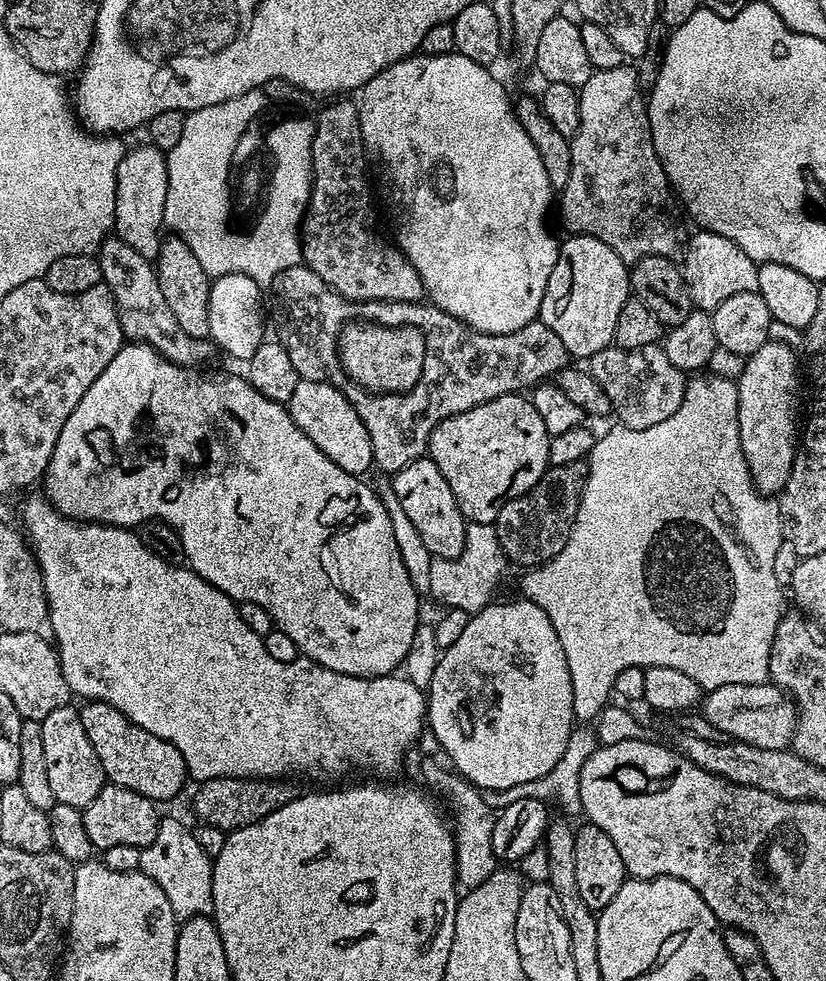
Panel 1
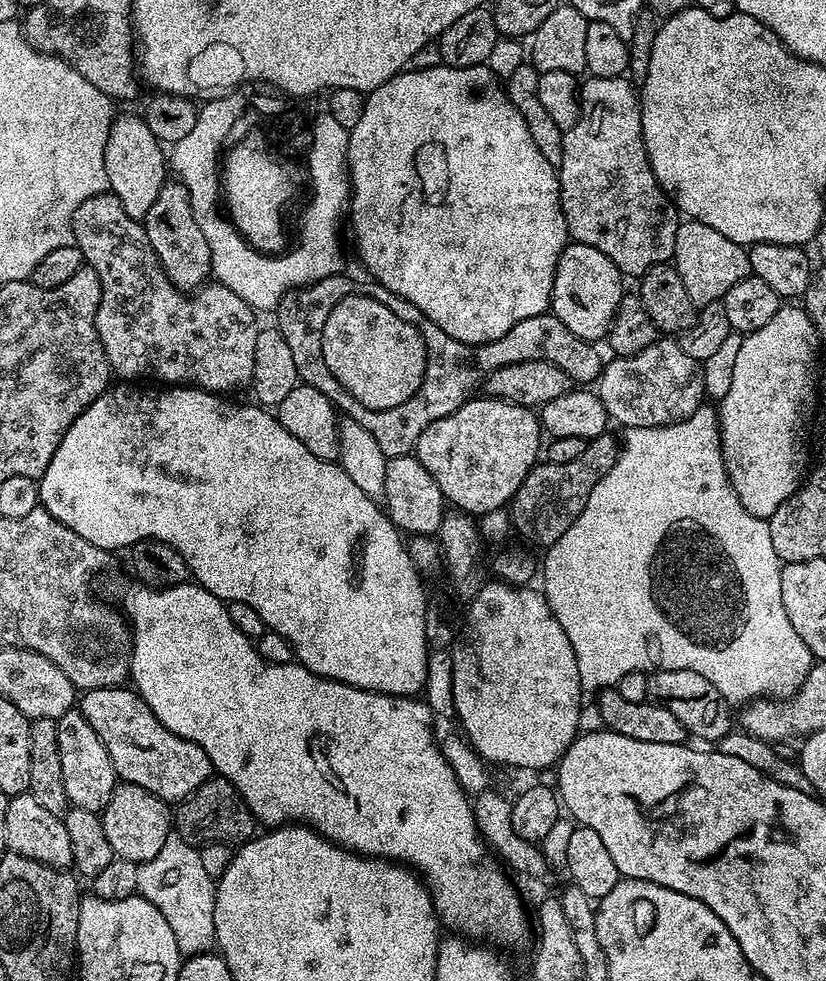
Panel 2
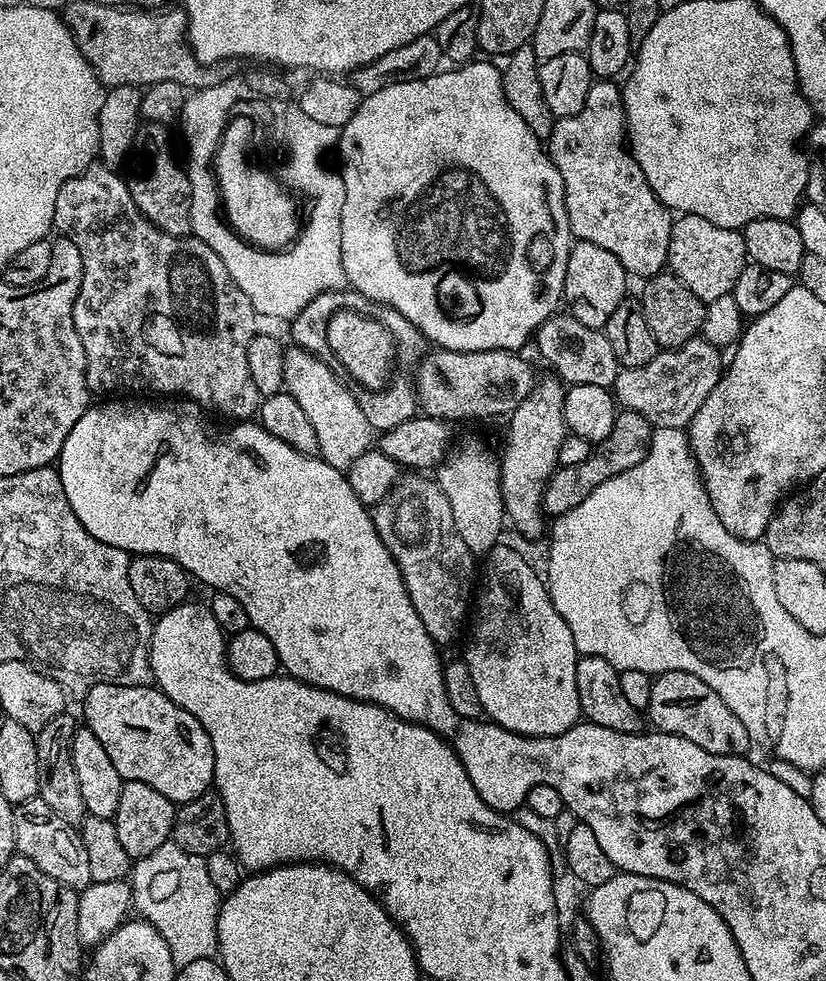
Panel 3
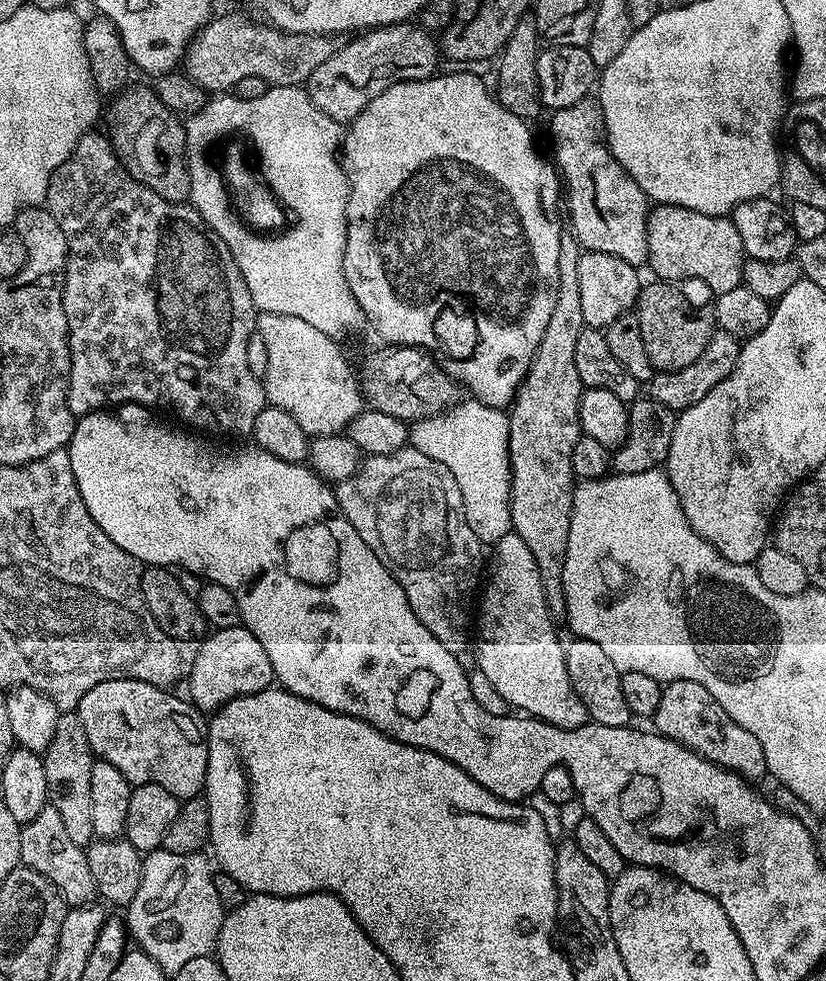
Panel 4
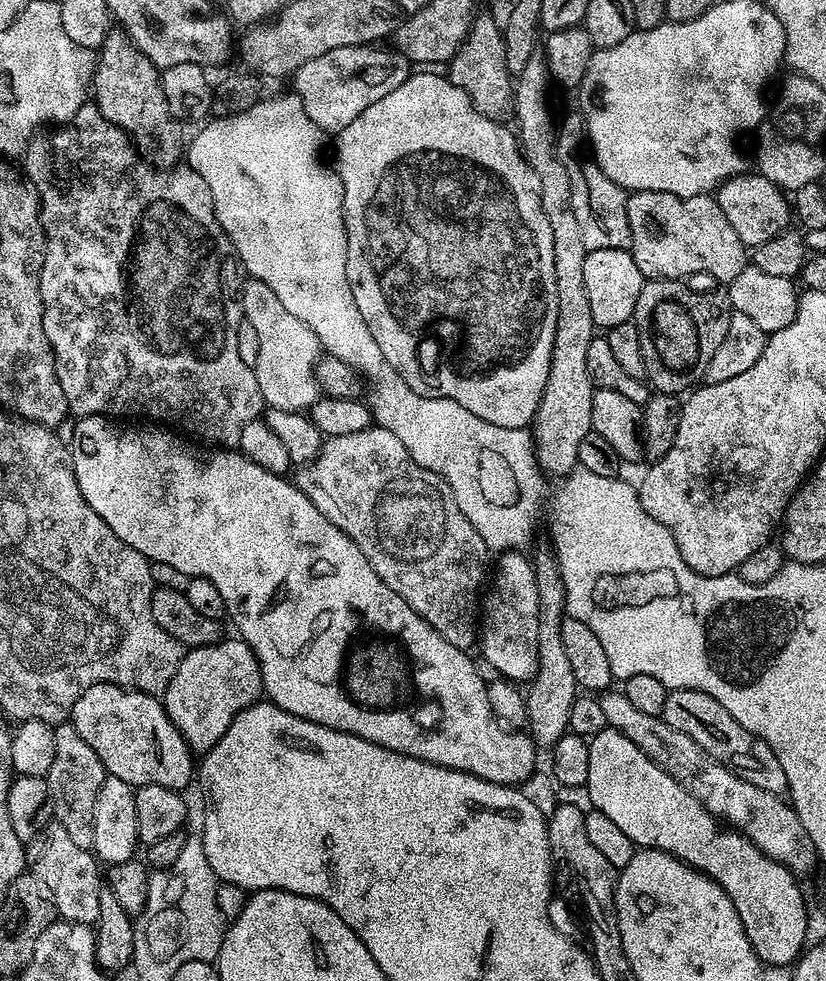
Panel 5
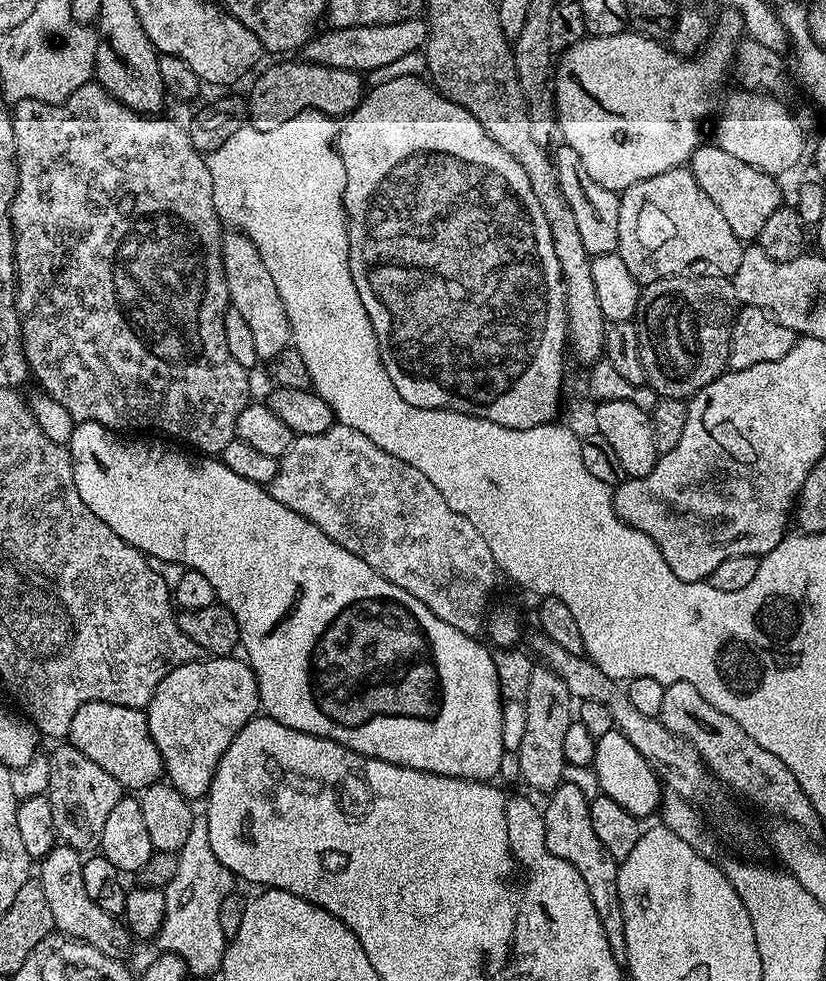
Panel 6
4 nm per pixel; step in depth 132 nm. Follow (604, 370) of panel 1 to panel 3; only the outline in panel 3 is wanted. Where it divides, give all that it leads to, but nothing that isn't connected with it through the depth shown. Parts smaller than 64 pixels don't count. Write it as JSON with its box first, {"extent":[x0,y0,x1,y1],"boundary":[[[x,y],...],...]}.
{"extent":[614,338,726,429],"boundary":[[[697,338],[688,340],[680,348],[657,351],[656,356],[646,362],[646,366],[621,368],[614,385],[617,405],[625,412],[642,414],[642,418],[651,422],[653,429],[687,429],[698,406],[706,402],[710,390],[718,386],[724,374],[726,360],[720,356],[723,356],[721,349]]]}

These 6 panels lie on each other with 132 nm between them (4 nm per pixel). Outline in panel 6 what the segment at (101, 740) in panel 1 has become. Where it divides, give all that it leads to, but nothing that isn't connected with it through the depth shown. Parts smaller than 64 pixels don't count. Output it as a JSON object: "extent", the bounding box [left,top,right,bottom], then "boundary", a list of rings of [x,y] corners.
{"extent":[67,702,164,790],"boundary":[[[86,702],[86,706],[74,714],[67,739],[82,750],[90,762],[98,762],[110,778],[120,783],[121,789],[143,790],[164,776],[162,754],[158,754],[158,746],[150,736],[147,715],[141,709],[110,702]]]}

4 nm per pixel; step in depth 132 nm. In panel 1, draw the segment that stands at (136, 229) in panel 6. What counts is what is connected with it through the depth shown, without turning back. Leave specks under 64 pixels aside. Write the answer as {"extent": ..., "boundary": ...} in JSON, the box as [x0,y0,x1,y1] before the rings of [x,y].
{"extent":[98,238,214,368],"boundary":[[[115,238],[101,244],[98,259],[102,282],[112,291],[125,341],[149,344],[155,352],[183,368],[207,365],[204,363],[214,351],[212,340],[186,334],[186,330],[178,326],[174,314],[170,314],[170,306],[166,306],[166,298],[162,298],[162,286],[158,286],[153,261],[142,258],[138,250]]]}

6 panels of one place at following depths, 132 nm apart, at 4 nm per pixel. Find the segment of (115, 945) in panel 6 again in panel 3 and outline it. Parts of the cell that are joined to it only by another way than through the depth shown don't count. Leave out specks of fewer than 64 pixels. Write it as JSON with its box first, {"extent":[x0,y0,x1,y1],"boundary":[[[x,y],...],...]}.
{"extent":[12,798,93,890],"boundary":[[[39,798],[15,805],[12,821],[16,852],[30,858],[30,862],[34,862],[34,866],[38,866],[42,874],[50,874],[50,878],[54,878],[54,882],[58,882],[61,889],[83,890],[93,884],[86,846],[82,846],[77,825],[58,818],[58,814],[54,814],[54,810],[50,810],[46,802]]]}

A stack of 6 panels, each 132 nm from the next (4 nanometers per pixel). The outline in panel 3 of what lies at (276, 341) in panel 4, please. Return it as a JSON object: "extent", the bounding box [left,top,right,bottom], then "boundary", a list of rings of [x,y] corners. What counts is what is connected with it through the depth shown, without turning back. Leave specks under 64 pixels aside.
{"extent":[285,346,374,472],"boundary":[[[292,346],[285,351],[285,389],[294,398],[294,402],[302,406],[306,418],[310,418],[313,423],[314,430],[317,431],[320,458],[344,472],[373,445],[374,429],[370,426],[366,414],[362,414],[352,388],[332,372],[335,372],[333,365],[322,362],[305,348]]]}

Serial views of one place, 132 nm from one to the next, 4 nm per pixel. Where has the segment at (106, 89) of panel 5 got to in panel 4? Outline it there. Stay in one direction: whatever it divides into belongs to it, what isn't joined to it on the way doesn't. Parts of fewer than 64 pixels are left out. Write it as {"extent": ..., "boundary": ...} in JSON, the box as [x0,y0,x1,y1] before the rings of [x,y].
{"extent":[106,86,190,204],"boundary":[[[129,86],[111,104],[112,109],[109,112],[107,109],[106,120],[108,116],[108,124],[112,127],[112,148],[121,166],[138,183],[154,190],[154,194],[163,200],[175,204],[187,201],[190,197],[190,178],[181,117],[164,106],[151,87]]]}

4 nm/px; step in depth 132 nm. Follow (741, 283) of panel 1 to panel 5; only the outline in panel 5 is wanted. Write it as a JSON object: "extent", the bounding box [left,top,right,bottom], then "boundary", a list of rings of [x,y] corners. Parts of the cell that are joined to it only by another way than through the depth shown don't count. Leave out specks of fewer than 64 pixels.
{"extent":[628,192,746,282],"boundary":[[[634,192],[628,198],[632,242],[630,251],[638,270],[648,280],[678,280],[705,272],[730,282],[746,267],[746,245],[726,222],[722,206],[711,195],[682,198],[661,192]]]}

